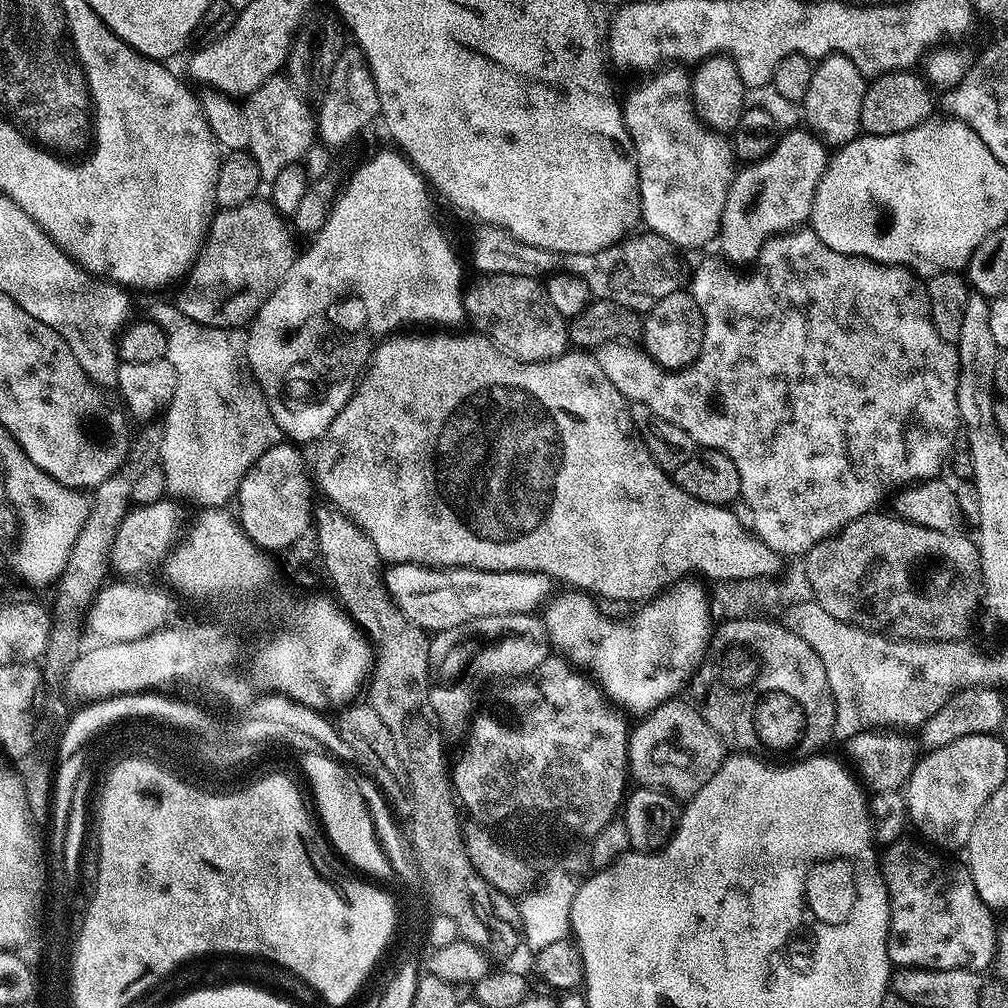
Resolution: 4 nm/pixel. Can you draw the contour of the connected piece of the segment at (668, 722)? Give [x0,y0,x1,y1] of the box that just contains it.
[628,698,726,802]

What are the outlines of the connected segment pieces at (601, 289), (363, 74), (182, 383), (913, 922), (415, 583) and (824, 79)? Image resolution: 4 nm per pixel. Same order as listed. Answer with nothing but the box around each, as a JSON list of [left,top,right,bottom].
[[476,224,685,314],[315,46,380,150],[146,302,284,508],[878,839,998,972],[382,564,554,634],[802,54,867,146]]

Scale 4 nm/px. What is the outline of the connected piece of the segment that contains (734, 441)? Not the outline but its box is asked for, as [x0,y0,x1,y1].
[594,226,962,558]

